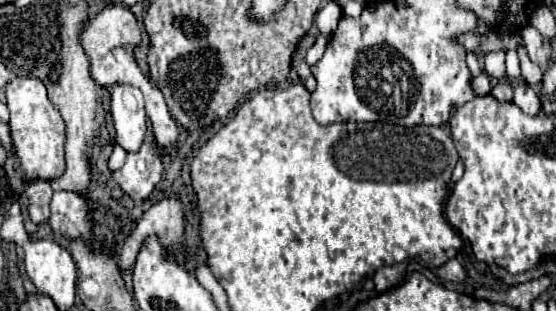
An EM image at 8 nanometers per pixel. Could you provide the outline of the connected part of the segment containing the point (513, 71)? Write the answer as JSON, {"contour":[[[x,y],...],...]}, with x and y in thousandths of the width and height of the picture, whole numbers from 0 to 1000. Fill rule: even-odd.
{"contour":[[[912,158],[908,177],[912,177],[912,248],[915,248],[919,260],[930,260],[930,254],[937,248],[937,235],[933,235],[933,183],[930,183],[930,164],[926,164],[926,158]]]}

